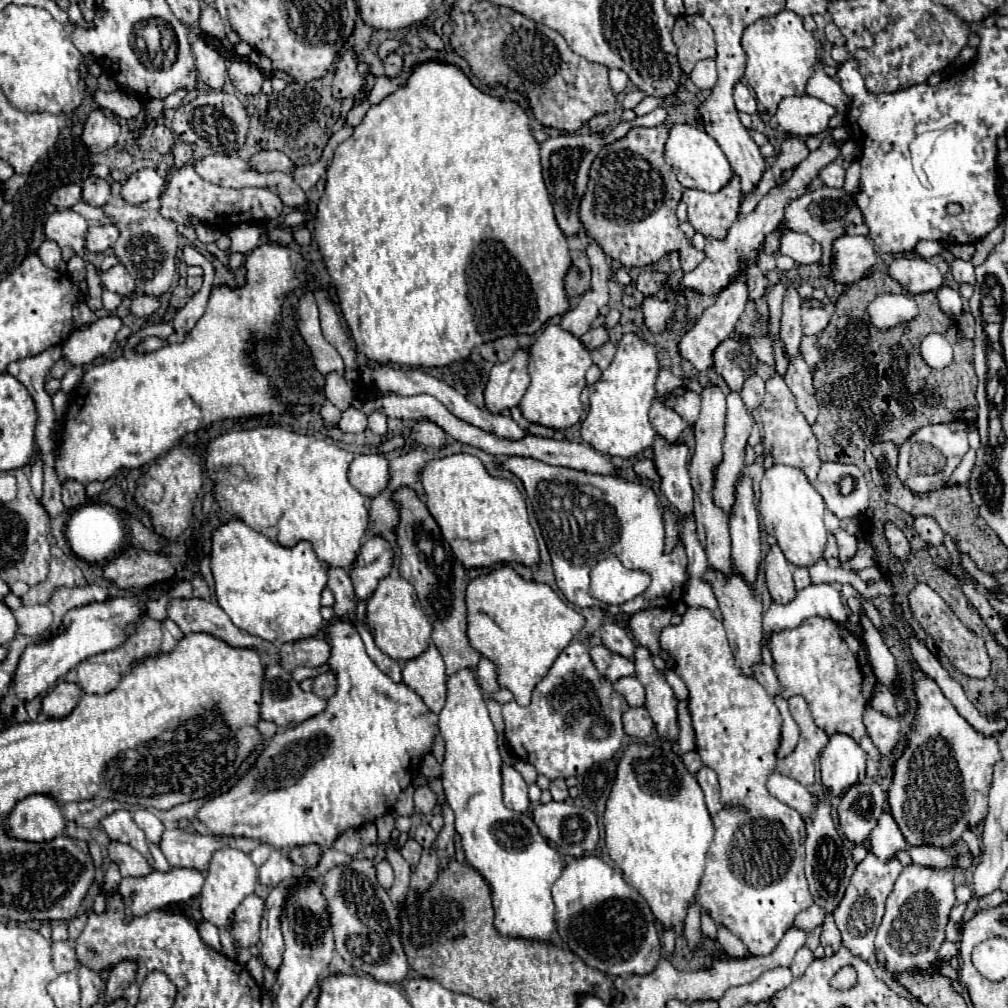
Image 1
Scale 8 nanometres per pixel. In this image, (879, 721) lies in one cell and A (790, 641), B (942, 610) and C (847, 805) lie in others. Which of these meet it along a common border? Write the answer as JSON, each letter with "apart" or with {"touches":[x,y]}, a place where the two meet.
{"A":{"touches":[863,720]},"B":"apart","C":"apart"}

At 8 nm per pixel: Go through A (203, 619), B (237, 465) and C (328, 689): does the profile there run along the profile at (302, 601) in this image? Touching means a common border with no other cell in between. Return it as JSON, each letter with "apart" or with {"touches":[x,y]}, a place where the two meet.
{"A":{"touches":[241,628]},"B":{"touches":[278,541]},"C":"apart"}

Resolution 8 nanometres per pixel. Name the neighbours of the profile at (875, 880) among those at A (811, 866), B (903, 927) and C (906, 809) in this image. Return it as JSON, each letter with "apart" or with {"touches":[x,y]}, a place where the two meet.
{"A":{"touches":[840,903]},"B":{"touches":[884,911]},"C":"apart"}

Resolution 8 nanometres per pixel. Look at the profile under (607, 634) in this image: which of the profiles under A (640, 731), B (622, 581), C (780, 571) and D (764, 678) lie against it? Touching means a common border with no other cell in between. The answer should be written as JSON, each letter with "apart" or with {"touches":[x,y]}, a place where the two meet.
{"A":"apart","B":"apart","C":"apart","D":"apart"}

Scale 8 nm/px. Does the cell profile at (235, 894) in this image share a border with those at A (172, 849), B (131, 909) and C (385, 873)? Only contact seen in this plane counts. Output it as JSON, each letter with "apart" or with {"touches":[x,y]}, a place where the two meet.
{"A":{"touches":[212,855]},"B":{"touches":[202,885]},"C":"apart"}

